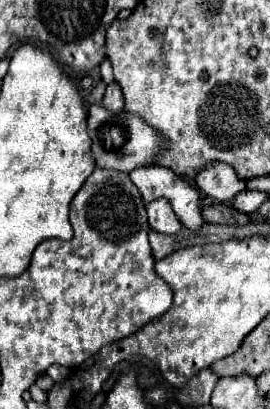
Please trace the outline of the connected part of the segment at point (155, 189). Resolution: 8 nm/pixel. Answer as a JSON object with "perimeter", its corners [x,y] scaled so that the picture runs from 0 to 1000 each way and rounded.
{"perimeter":[[[548,401],[548,406],[489,416],[481,435],[511,455],[541,499],[578,484],[622,484],[689,557],[733,562],[756,548],[741,528],[733,465],[719,465],[681,435],[652,430],[630,411]]]}

